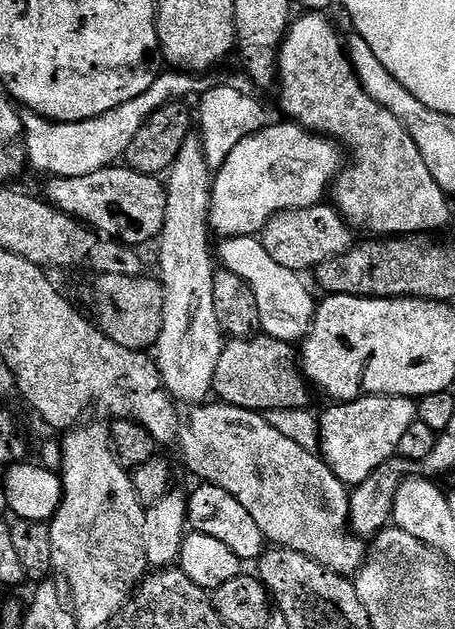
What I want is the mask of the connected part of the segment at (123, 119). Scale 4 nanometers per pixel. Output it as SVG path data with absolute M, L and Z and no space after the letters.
M180 70L165 71L155 78L151 86L147 86L143 94L139 94L139 98L131 98L131 102L123 102L123 106L115 106L115 110L107 110L107 114L99 114L90 120L56 124L42 116L26 115L23 120L23 147L28 167L50 172L48 175L53 178L83 178L87 174L95 174L95 170L114 167L124 157L139 130L161 107L184 101L187 98L184 96L192 92L204 94L211 87L210 81L205 81L205 78Z

